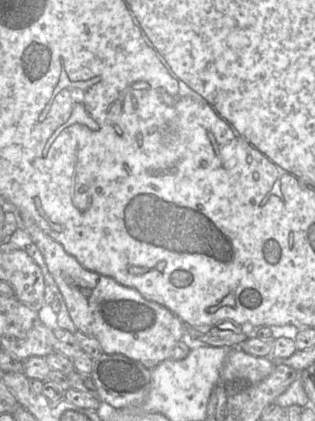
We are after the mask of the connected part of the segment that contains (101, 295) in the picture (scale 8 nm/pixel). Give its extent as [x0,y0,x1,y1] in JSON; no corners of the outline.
[17,211,185,370]

